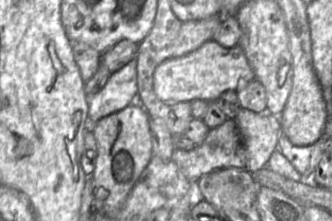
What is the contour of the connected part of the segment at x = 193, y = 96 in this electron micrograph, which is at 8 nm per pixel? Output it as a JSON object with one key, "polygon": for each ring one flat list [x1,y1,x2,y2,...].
{"polygon":[[209,40,195,51,167,59,157,66,153,74,153,89,156,96,166,103,192,102,197,99,211,102,216,101,223,92,238,91,254,79,254,71,239,44,226,48,215,40]]}

